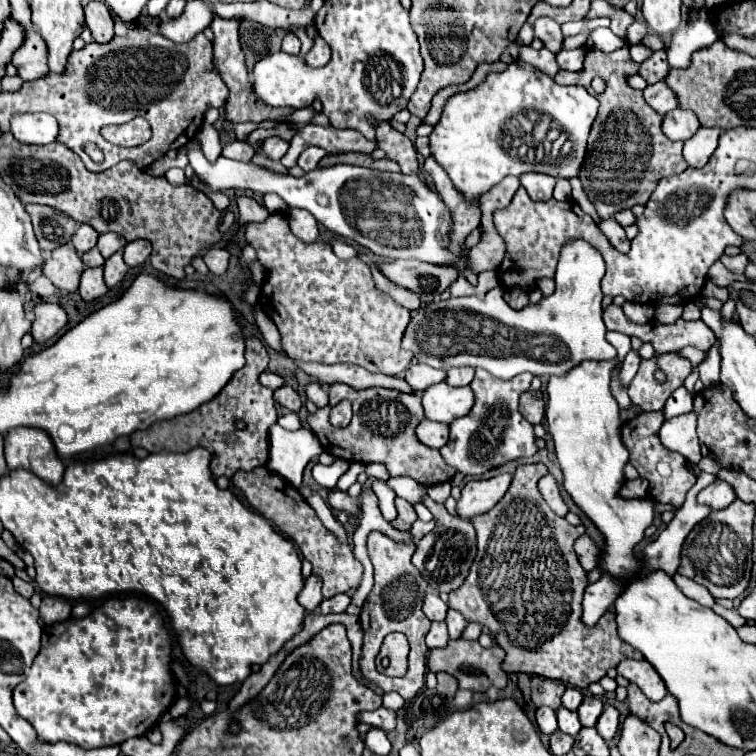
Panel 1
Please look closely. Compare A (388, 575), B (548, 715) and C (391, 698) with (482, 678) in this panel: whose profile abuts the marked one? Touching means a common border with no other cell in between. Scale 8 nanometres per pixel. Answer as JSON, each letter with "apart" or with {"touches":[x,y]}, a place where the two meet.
{"A":{"touches":[432,649]},"B":"apart","C":"apart"}

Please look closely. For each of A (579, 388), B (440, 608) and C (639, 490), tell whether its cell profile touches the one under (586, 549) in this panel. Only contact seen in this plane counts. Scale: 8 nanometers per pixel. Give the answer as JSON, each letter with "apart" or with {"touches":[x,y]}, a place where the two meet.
{"A":{"touches":[600,557]},"B":"apart","C":"apart"}

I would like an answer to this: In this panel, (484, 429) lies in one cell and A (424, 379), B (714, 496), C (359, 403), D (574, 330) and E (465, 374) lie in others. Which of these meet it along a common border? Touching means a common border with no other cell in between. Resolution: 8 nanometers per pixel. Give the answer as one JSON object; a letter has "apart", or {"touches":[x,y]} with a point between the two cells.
{"A":"apart","B":"apart","C":{"touches":[444,459]},"D":{"touches":[501,378]},"E":{"touches":[474,376]}}

